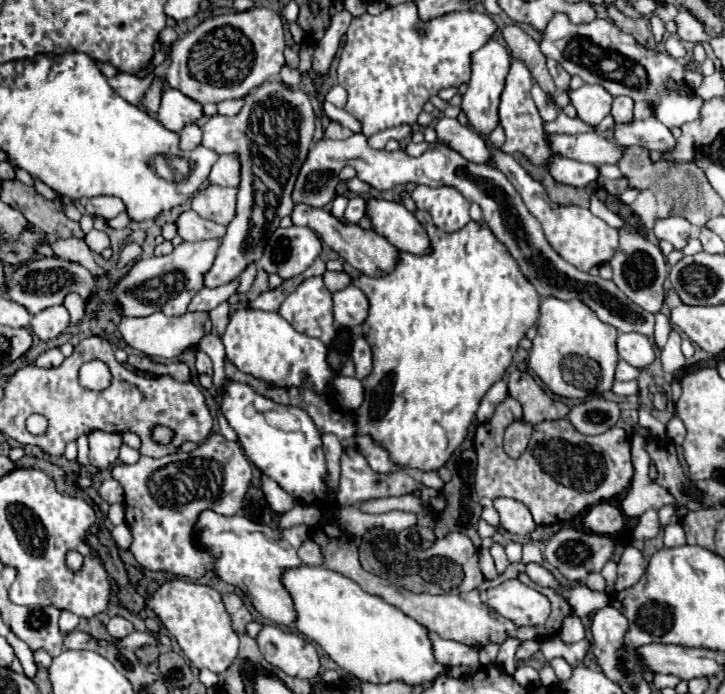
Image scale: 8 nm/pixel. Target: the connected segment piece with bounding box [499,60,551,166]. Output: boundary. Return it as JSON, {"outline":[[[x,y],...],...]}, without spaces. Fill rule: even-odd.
{"outline":[[[515,60],[511,64],[507,84],[501,94],[501,104],[499,104],[499,122],[507,134],[507,142],[501,148],[503,148],[503,152],[521,152],[531,164],[545,166],[551,158],[551,152],[547,152],[547,138],[545,138],[545,130],[543,130],[543,120],[541,120],[541,116],[535,108],[535,102],[531,100],[531,94],[529,94],[531,86],[533,86],[533,80],[531,80],[529,70],[525,68],[525,64],[521,60]]]}

